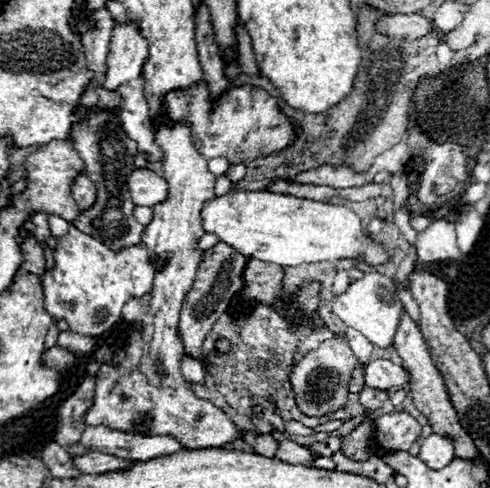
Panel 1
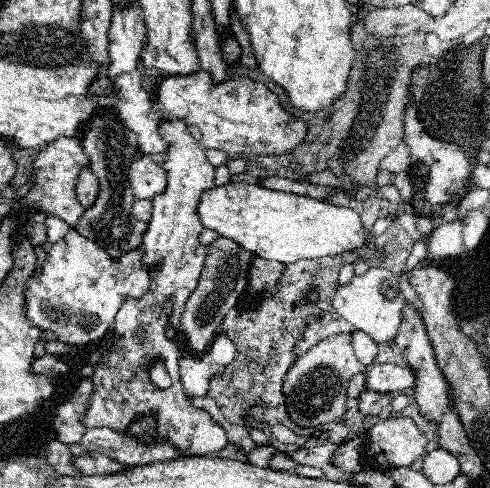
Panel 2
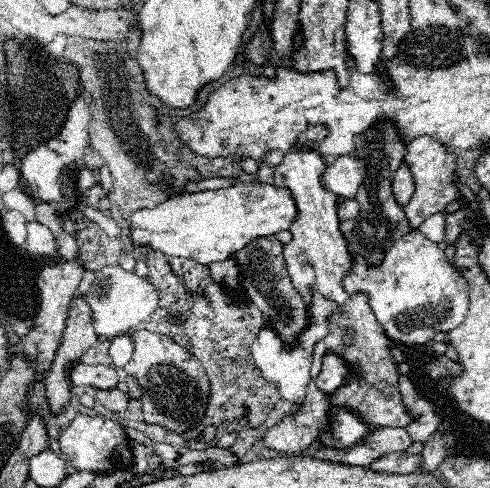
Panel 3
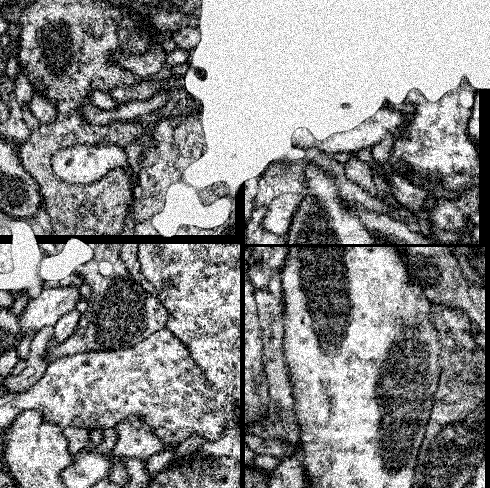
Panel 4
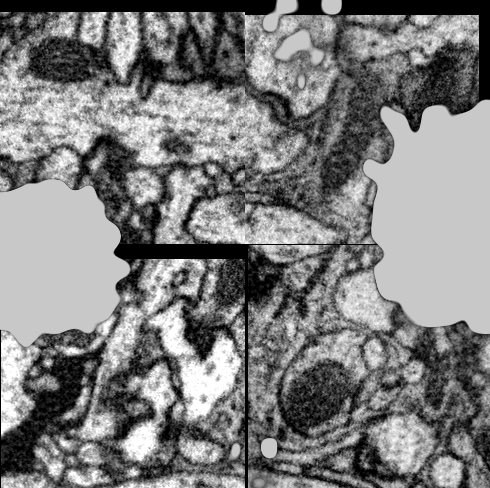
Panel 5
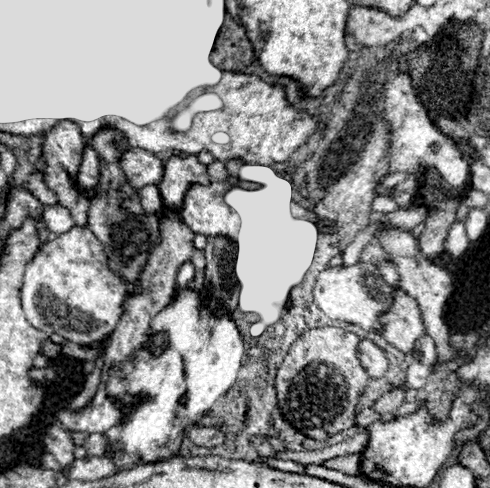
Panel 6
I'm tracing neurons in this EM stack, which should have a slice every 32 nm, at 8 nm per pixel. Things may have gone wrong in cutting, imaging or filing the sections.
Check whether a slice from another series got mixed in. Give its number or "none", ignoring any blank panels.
4

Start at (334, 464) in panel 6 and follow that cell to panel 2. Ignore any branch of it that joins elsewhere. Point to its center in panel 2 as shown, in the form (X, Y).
(348, 458)

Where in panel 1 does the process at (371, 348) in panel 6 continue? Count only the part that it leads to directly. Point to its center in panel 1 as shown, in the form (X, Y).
(362, 348)

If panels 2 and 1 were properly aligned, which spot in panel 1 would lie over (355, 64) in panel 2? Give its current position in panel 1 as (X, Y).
(359, 66)

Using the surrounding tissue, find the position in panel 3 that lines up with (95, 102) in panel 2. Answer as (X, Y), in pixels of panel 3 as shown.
(394, 102)

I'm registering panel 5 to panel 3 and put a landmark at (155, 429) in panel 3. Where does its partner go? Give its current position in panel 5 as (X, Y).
(336, 430)

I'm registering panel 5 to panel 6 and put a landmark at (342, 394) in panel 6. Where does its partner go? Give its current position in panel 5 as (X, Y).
(342, 392)

